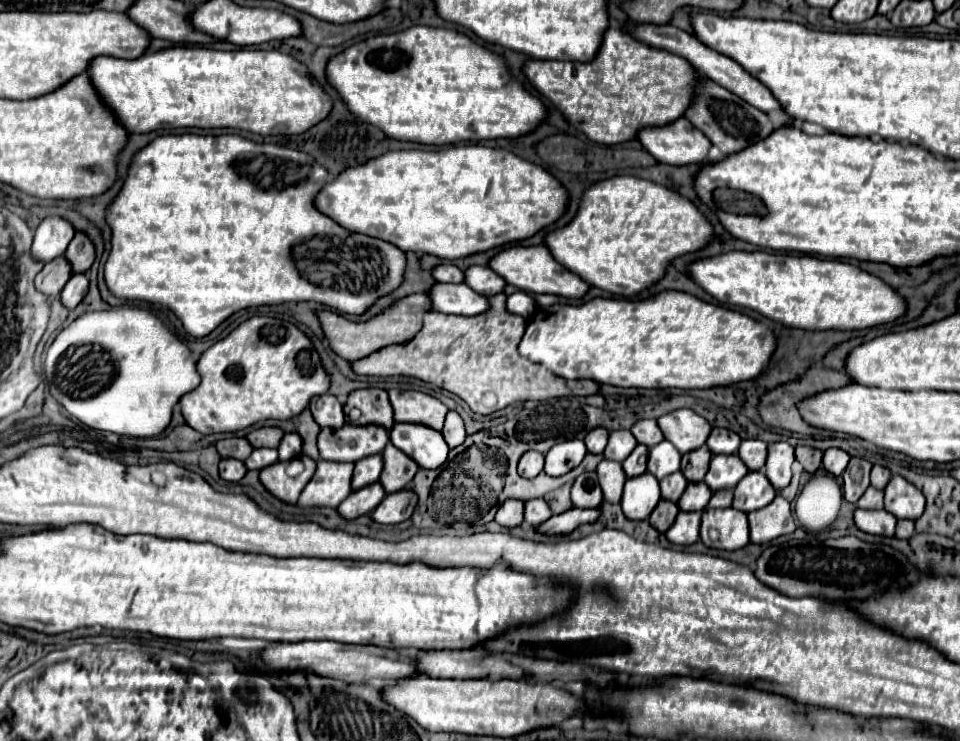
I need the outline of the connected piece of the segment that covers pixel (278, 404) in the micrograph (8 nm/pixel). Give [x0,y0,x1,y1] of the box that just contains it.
[179,315,331,435]

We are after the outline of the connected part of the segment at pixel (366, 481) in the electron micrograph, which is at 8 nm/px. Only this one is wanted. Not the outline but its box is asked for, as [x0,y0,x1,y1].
[353,455,383,491]

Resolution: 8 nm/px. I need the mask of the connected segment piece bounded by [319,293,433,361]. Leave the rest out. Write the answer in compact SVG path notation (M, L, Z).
M417 293L417 295L409 295L409 297L401 299L397 305L389 307L383 315L373 317L363 323L353 323L353 321L345 319L343 315L329 313L329 311L321 311L319 319L321 319L323 331L331 343L331 349L345 361L355 361L355 359L363 359L363 357L375 353L387 345L407 343L407 339L413 339L423 329L423 315L431 309L433 307L431 307L429 297L423 293Z

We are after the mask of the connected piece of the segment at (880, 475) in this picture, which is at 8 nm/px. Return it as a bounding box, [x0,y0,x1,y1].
[871,465,891,489]

